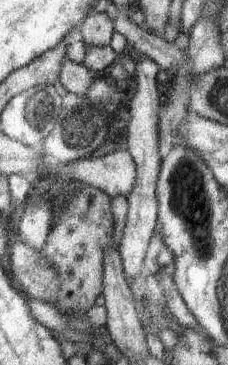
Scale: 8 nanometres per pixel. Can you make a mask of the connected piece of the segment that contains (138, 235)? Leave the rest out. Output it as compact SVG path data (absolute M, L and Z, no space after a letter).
M147 55L142 56L136 64L135 75L138 85L135 94L130 98L128 125L128 148L127 151L134 159L136 167L136 180L132 190L127 194L127 219L123 228L119 243L118 252L121 254L123 271L126 278L137 277L145 270L144 256L154 236L157 221L157 202L155 197L156 179L159 173L161 154L157 145L157 124L159 121L159 89L156 75L160 68Z

